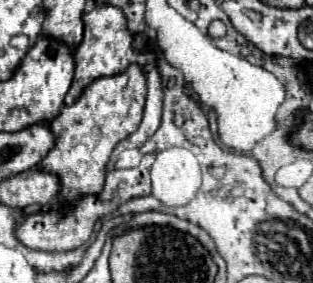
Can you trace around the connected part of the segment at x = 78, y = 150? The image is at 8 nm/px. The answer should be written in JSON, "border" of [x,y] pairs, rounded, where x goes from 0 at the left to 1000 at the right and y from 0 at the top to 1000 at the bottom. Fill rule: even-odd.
{"border":[[[441,223],[409,230],[383,265],[319,272],[288,293],[236,371],[211,371],[192,406],[160,435],[179,477],[179,512],[134,562],[128,590],[147,604],[185,604],[198,618],[198,703],[243,710],[256,689],[294,689],[326,675],[332,597],[358,527],[415,470],[441,456],[454,428],[466,357],[466,258]]]}

